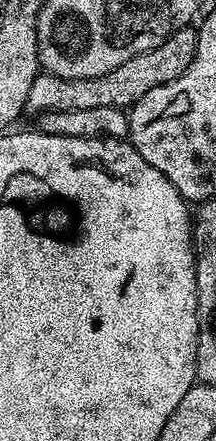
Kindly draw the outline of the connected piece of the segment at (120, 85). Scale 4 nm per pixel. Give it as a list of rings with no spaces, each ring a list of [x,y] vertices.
[[[186,27],[161,41],[159,47],[143,51],[143,55],[135,55],[135,59],[127,59],[127,63],[115,67],[115,71],[107,71],[107,75],[91,79],[59,79],[50,73],[38,72],[35,83],[31,83],[31,95],[27,95],[26,110],[30,114],[33,112],[33,115],[55,111],[84,111],[90,107],[119,107],[128,110],[139,99],[143,99],[147,91],[179,79],[179,75],[191,67],[191,59],[195,59],[196,50],[197,29]]]

